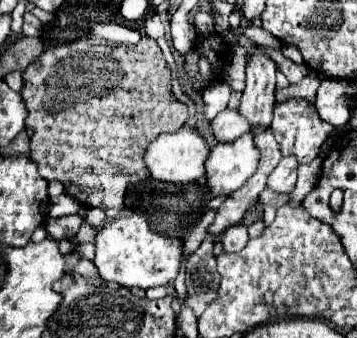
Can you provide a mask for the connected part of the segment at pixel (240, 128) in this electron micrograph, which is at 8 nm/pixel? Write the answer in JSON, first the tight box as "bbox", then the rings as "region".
{"bbox":[213,107,251,141],"region":[[[239,107],[235,109],[223,109],[213,121],[213,133],[217,137],[217,141],[233,141],[237,137],[241,137],[243,133],[247,133],[251,127],[249,127],[249,121],[241,115]]]}

